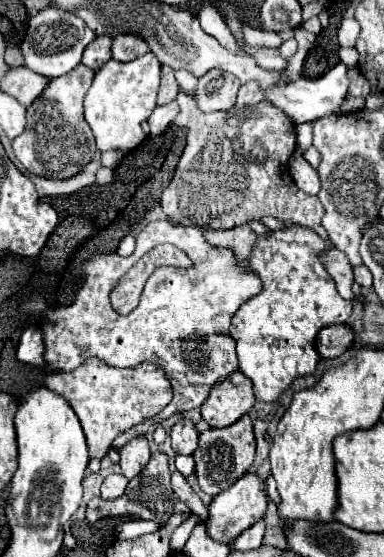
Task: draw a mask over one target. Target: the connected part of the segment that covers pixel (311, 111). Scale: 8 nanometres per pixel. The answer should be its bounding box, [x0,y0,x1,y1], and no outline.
[235,63,348,123]

